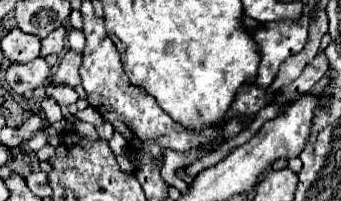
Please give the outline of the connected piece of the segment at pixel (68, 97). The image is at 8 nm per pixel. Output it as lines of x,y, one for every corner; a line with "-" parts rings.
53,82
51,84
47,84
47,88
45,88
45,92
47,92
47,96
51,96
55,102
59,102
59,104
63,104
63,106
69,106
69,104
75,104
77,102
77,92
71,88
71,86
59,86
59,84
55,84
53,86

